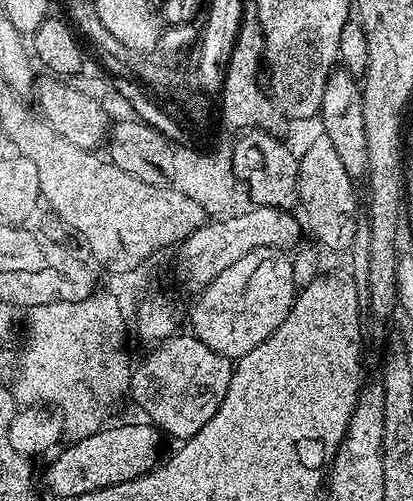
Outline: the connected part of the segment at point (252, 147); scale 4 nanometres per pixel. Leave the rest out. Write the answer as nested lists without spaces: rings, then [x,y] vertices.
[[[247,130],[234,145],[230,160],[236,177],[241,180],[253,204],[287,210],[297,200],[299,177],[297,154],[267,130]]]

